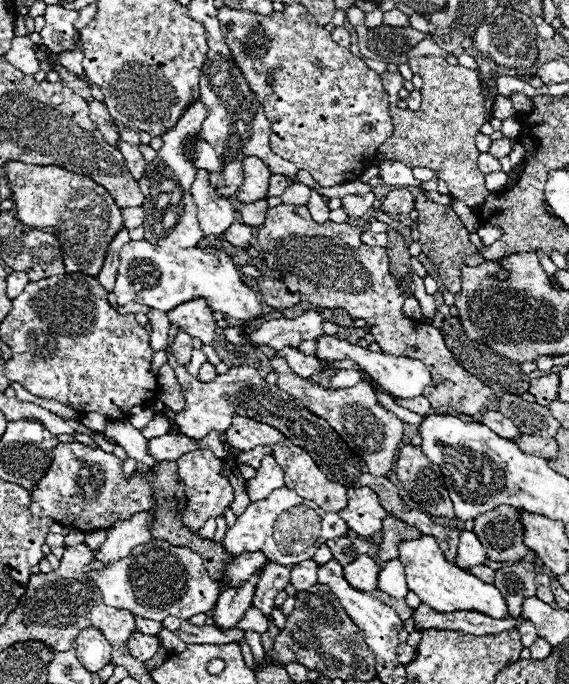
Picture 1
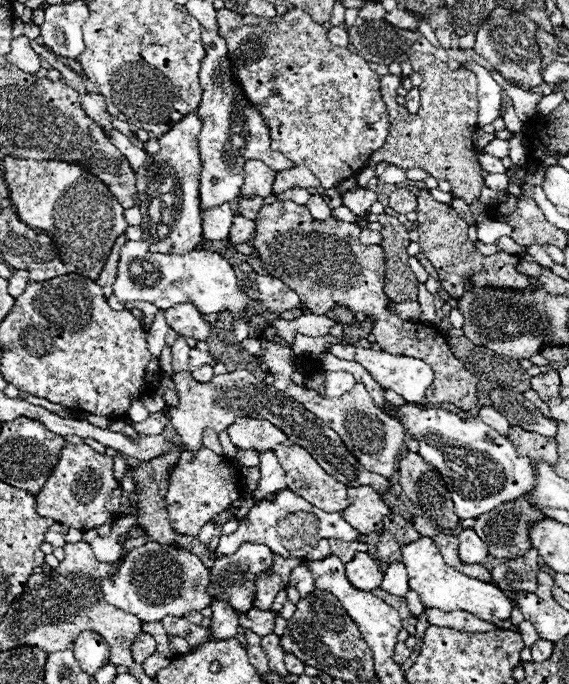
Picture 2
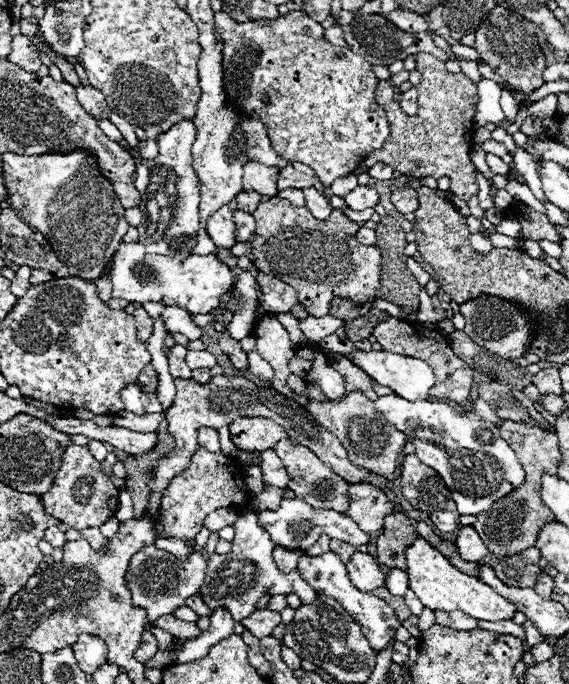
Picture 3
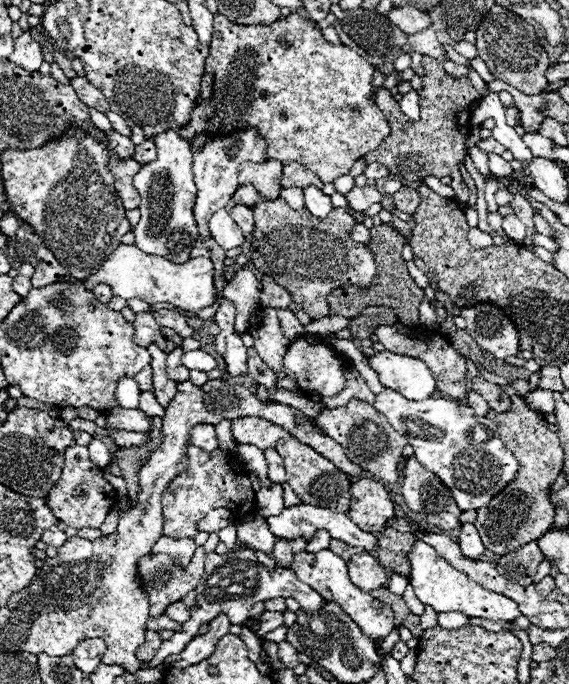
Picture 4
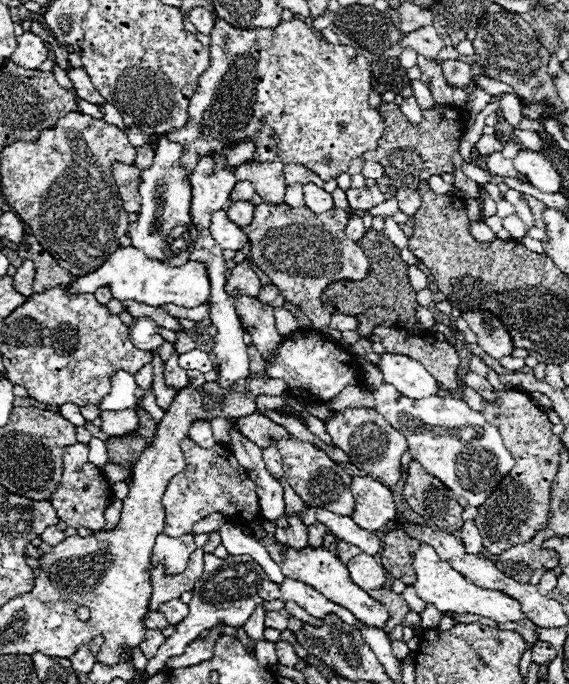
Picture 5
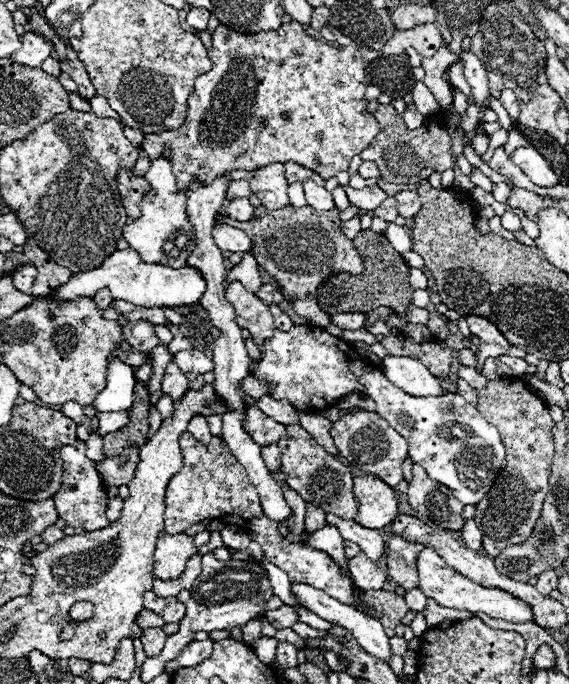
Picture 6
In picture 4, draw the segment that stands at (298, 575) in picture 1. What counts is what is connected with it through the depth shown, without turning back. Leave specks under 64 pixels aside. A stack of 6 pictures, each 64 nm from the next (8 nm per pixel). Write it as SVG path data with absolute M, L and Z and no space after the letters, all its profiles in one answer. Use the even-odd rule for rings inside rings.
M260 514L248 516L244 522L238 522L236 528L238 528L238 538L242 542L254 544L254 550L264 550L266 554L272 554L274 534L268 530L268 524ZM240 550L240 552L228 552L226 556L218 556L218 554L206 554L206 572L202 576L202 580L196 586L196 606L190 608L190 620L186 620L182 624L182 628L178 632L174 632L174 636L170 640L164 640L160 650L156 652L156 656L148 662L148 668L156 668L160 664L164 664L164 660L170 654L180 654L184 650L184 646L198 636L200 626L202 624L210 624L218 614L226 614L230 618L230 624L240 624L244 626L244 622L250 616L250 610L256 602L266 602L272 598L294 598L300 604L304 612L310 614L318 614L320 608L324 606L324 598L312 590L308 584L300 582L294 572L278 568L274 574L270 574L254 556L254 550Z

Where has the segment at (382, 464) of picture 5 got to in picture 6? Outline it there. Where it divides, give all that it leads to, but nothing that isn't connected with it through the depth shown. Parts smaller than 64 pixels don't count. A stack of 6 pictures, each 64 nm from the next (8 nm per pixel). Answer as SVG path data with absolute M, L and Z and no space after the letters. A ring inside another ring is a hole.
M358 412L358 414L346 414L342 416L338 422L334 422L332 426L332 436L338 448L338 454L356 470L364 470L366 474L374 474L374 476L382 476L382 480L386 480L386 484L396 486L400 484L402 478L402 462L408 458L408 444L406 440L394 432L394 428L390 428L386 424L386 420L382 416L378 416L376 412Z

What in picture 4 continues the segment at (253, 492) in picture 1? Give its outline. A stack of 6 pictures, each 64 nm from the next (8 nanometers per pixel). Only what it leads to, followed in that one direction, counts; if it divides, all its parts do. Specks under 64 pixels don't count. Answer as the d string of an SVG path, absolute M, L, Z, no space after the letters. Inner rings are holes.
M276 448L264 450L264 456L266 456L266 462L268 462L270 480L274 480L274 482L278 482L278 484L284 484L284 482L286 482L286 472L284 472L282 458L280 458L280 454L276 452Z

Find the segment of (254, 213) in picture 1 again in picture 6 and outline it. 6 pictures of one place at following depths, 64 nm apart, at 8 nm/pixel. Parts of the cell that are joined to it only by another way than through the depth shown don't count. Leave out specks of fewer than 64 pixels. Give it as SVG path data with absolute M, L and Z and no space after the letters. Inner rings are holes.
M230 180L230 188L228 188L226 196L228 196L228 200L234 200L234 198L248 198L248 196L250 196L248 182L246 182L246 180Z

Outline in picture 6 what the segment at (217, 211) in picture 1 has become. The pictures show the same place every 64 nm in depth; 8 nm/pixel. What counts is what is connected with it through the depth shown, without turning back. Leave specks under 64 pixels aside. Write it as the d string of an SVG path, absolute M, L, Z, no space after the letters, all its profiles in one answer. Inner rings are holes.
M222 224L222 226L214 226L214 240L218 244L220 250L228 250L228 252L252 252L252 240L238 228Z

